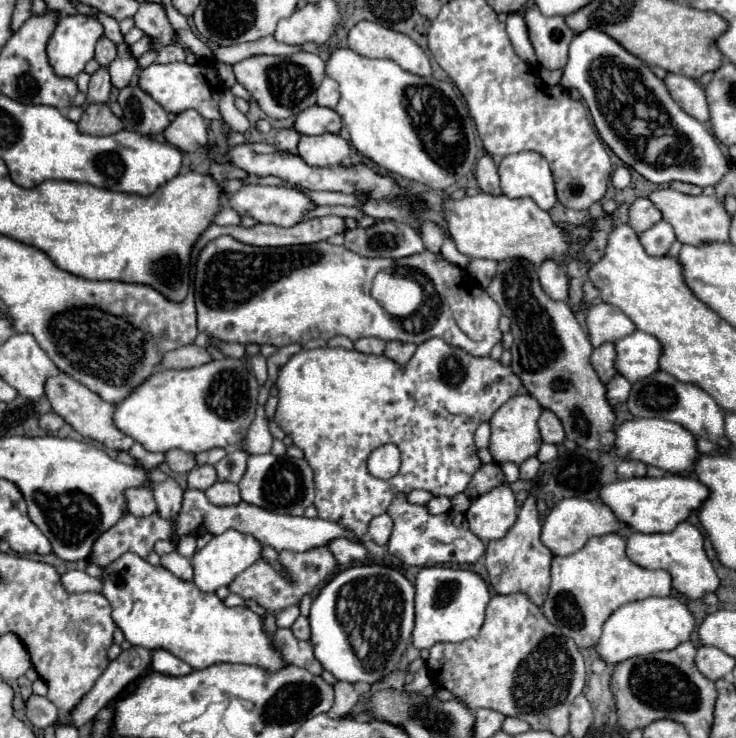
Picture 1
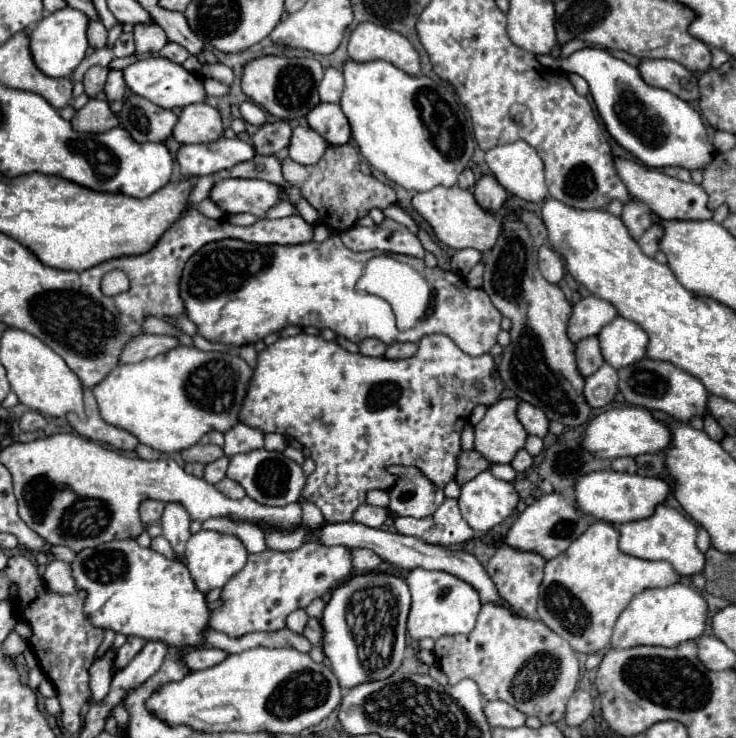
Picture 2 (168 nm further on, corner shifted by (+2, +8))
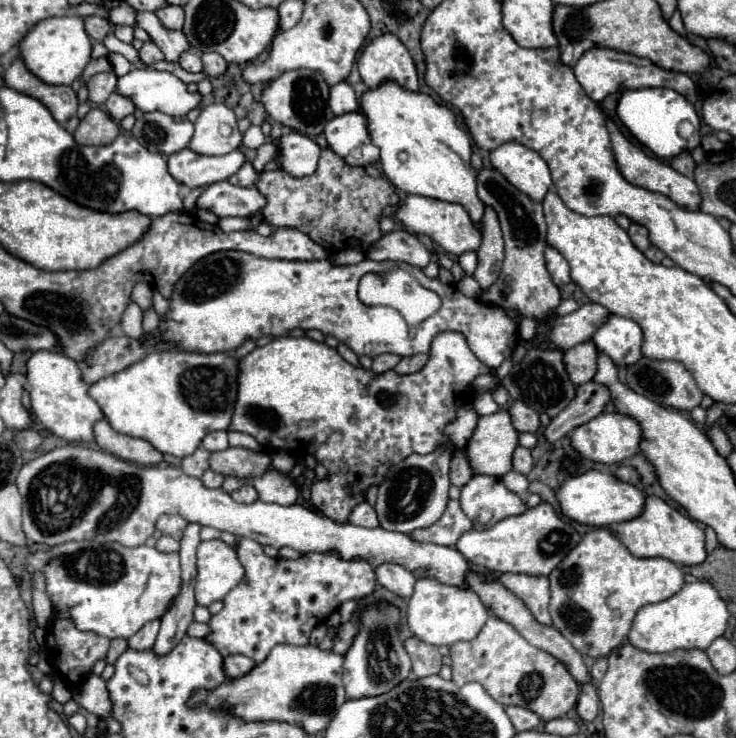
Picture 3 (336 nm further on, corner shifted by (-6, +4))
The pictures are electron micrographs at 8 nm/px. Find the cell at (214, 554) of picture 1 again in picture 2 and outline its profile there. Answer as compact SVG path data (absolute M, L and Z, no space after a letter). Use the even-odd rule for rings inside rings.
M200 530L198 534L192 534L186 544L186 566L190 570L190 576L200 592L210 592L214 588L222 588L232 576L236 576L244 564L246 564L246 548L240 542L238 536L232 534L218 534L210 530Z

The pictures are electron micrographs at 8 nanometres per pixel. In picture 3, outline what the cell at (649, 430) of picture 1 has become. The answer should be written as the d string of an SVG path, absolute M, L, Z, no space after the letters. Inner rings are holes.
M620 412L614 414L600 414L594 420L578 426L576 430L572 430L570 434L572 438L572 446L588 460L592 462L602 462L602 464L620 464L632 456L636 456L640 452L640 442L642 442L642 426L630 418L624 416Z

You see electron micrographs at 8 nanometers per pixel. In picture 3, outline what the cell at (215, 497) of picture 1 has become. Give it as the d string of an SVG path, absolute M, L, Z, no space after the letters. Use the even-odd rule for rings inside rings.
M242 486L242 488L234 490L230 496L232 496L236 502L244 502L244 504L250 504L250 502L258 500L258 494L256 494L256 490L254 490L252 486Z

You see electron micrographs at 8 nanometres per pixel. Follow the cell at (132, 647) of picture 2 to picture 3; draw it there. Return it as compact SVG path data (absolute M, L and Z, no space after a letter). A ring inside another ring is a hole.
M154 620L154 622L144 624L144 628L142 628L140 632L136 632L132 638L128 638L128 646L130 646L132 650L138 650L138 652L150 650L150 648L154 646L158 628L160 628L160 620Z

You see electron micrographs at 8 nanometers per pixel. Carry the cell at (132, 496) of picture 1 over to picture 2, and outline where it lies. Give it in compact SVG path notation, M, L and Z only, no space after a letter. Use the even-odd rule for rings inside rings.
M146 500L142 502L140 506L140 516L142 516L142 522L144 524L152 524L152 522L160 522L160 516L164 512L164 502L158 502L158 500Z

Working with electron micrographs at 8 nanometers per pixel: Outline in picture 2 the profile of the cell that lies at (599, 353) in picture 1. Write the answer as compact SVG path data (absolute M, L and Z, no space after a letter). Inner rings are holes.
M590 336L586 340L576 342L576 364L578 364L578 372L584 378L594 374L604 364L604 358L600 354L600 344L598 344L596 336Z

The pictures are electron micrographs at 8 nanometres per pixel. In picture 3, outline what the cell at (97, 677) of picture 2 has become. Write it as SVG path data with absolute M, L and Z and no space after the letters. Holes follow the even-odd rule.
M90 674L84 680L84 684L80 686L78 704L96 716L102 716L102 718L110 716L112 714L112 700L110 700L110 692L106 688L106 680L102 676Z

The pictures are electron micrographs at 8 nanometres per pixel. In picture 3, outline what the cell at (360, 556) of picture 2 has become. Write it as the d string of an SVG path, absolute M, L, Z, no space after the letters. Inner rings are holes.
M382 562L376 568L376 580L380 586L392 590L400 598L410 598L412 590L414 590L412 586L416 582L416 578L404 566L392 564L392 562Z

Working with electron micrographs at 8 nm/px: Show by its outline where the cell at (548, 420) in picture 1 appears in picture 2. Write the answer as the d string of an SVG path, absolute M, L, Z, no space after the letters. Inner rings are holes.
M518 402L518 410L516 410L516 416L520 420L520 424L524 426L524 430L528 434L534 434L534 436L546 436L548 432L548 418L546 414L540 410L540 408L534 408L532 404L526 404L526 402Z

